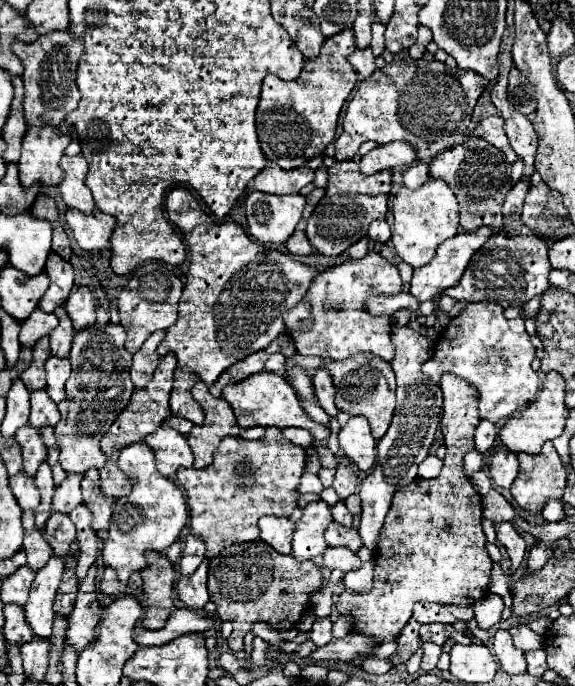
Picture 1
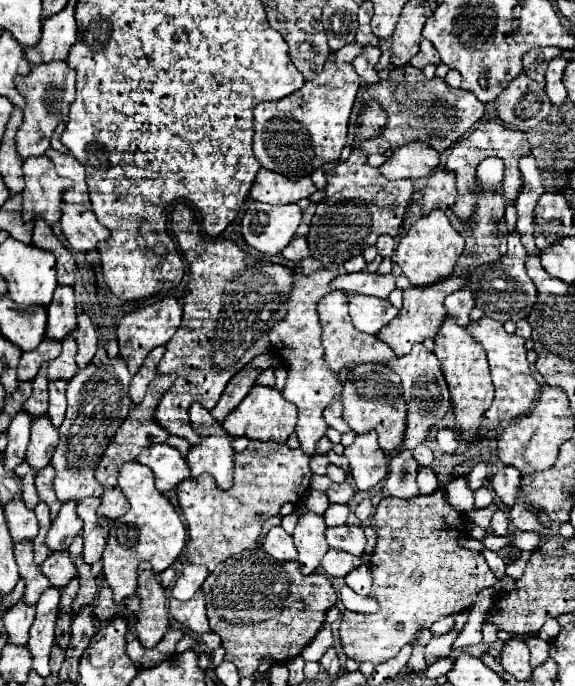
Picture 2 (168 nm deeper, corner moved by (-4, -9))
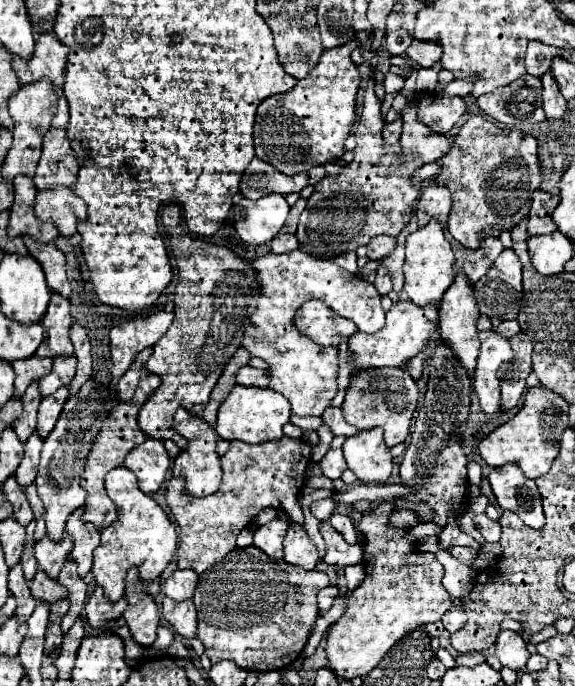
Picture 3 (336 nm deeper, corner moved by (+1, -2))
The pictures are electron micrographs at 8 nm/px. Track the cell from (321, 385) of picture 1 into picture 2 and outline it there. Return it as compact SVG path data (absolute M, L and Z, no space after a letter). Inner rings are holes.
M333 401L333 403L323 411L323 417L325 417L325 421L327 421L329 427L337 429L339 433L347 433L347 431L351 431L351 429L349 429L349 425L341 419L341 411L343 411L341 401Z

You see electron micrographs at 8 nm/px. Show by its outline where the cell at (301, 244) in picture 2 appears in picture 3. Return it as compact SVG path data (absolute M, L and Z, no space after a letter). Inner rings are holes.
M278 234L278 238L274 238L274 242L270 242L270 250L274 254L286 254L298 248L298 240L294 234Z

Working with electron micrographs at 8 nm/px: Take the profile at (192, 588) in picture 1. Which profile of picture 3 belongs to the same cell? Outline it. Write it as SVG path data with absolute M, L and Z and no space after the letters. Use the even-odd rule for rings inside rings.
M172 598L162 600L162 616L172 624L172 628L184 636L184 638L194 638L196 628L198 628L198 618L196 618L196 608L192 600L184 602L174 602Z

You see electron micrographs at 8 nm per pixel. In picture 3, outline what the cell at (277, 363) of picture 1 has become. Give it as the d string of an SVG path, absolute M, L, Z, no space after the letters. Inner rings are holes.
M244 366L236 374L236 382L242 386L258 386L258 388L268 388L268 374L264 370Z

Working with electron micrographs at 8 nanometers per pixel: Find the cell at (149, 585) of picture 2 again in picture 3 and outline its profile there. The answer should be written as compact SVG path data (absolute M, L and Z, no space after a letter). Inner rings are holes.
M130 568L126 576L126 598L128 608L122 614L132 632L132 638L140 646L152 646L156 640L156 628L160 624L158 606L146 592L146 584L138 576L138 568Z

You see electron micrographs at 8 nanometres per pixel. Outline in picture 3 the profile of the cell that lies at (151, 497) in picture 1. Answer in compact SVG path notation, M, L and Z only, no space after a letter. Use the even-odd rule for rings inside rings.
M118 466L106 474L106 492L116 504L118 518L102 530L102 542L94 550L92 574L104 588L106 598L116 602L124 596L124 580L130 566L140 566L142 580L156 580L164 572L176 554L178 532L176 524L156 504L156 500L138 488L138 478L126 466Z

